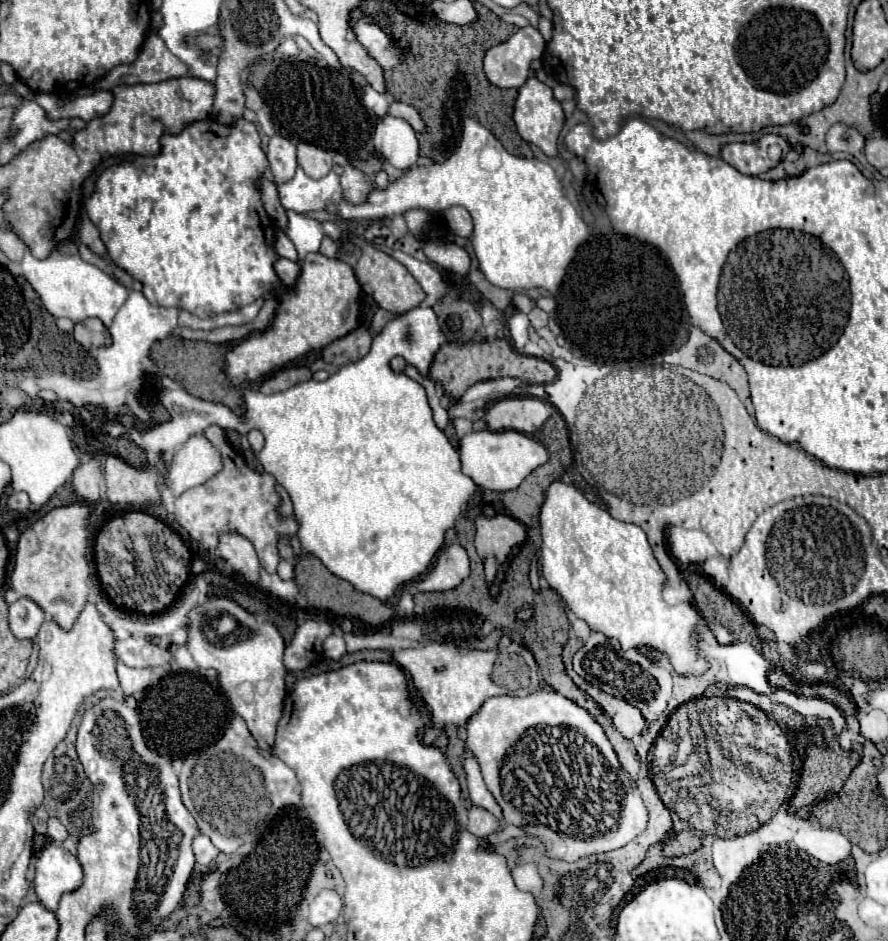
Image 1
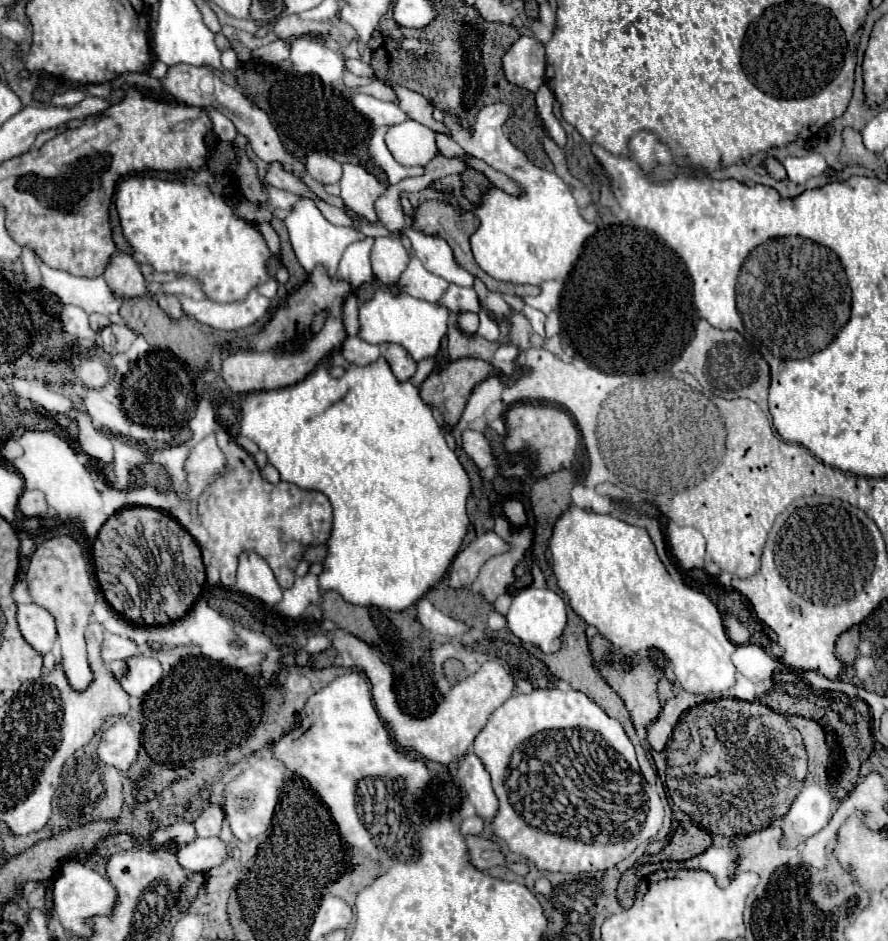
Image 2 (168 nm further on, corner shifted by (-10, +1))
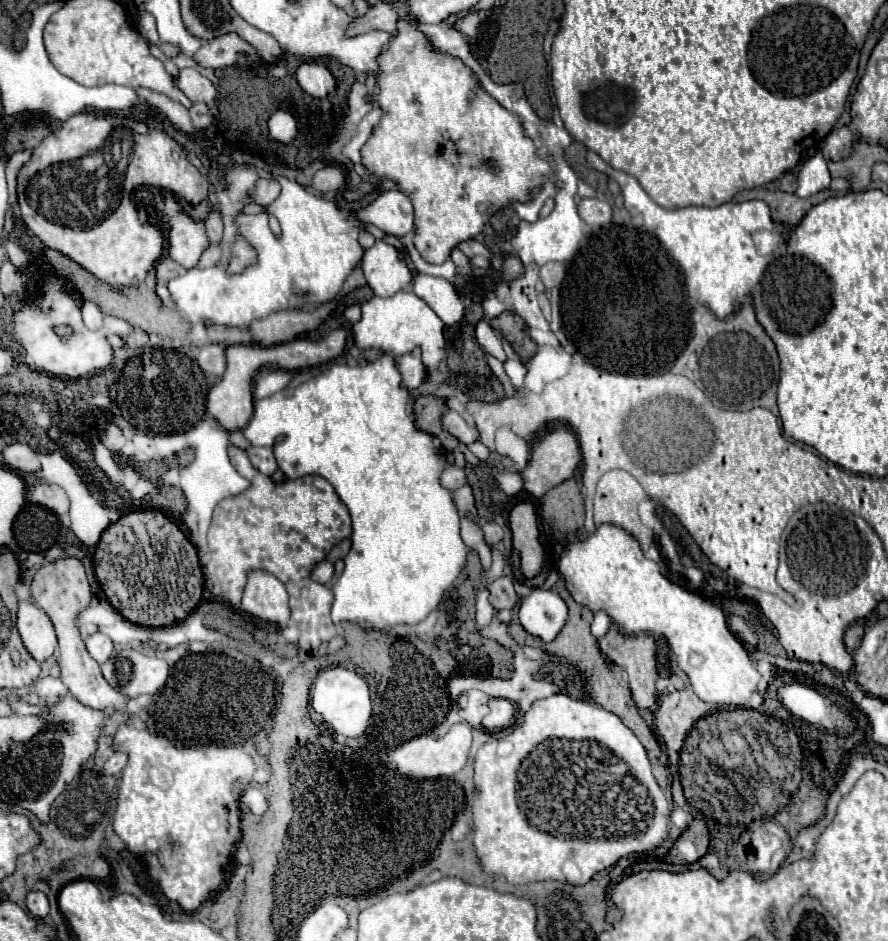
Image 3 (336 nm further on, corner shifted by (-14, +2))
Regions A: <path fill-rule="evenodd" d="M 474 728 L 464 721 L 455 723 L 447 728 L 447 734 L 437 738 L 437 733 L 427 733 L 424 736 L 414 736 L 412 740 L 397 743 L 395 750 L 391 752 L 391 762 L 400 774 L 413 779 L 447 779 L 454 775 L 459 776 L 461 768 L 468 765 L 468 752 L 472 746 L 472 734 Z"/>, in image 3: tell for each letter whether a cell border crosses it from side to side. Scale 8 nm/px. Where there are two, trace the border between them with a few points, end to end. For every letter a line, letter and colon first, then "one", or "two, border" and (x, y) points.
A: one

